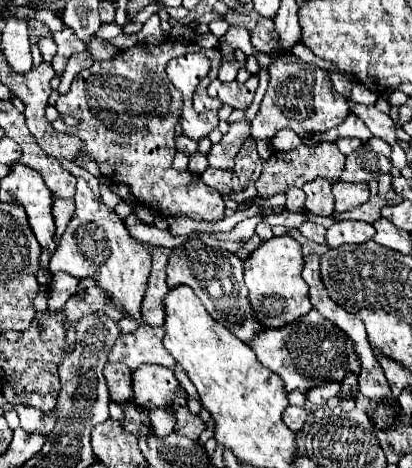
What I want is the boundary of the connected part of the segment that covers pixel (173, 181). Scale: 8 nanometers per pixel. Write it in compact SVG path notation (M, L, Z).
M163 41L159 45L137 43L131 49L119 51L113 59L93 63L89 69L75 75L67 95L57 99L57 111L73 115L79 123L67 127L61 119L53 121L53 129L59 133L77 135L91 157L99 163L101 175L113 183L127 185L131 195L145 207L153 209L161 217L171 215L197 215L203 221L219 221L225 217L225 203L213 187L205 185L199 173L189 169L173 169L173 155L177 151L173 141L173 129L179 123L183 109L181 93L171 85L165 75L169 59L189 53L189 47L201 51L211 61L209 75L195 89L195 109L219 109L221 101L207 95L207 85L217 79L217 67L221 61L219 49L203 49L195 43Z

